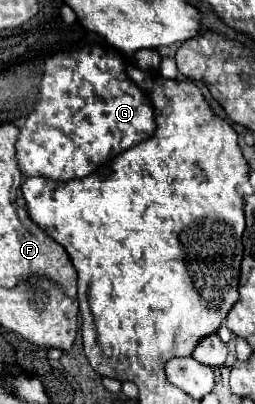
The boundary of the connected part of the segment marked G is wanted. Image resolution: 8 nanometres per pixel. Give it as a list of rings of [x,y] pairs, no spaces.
[[[90,46],[70,54],[56,54],[46,60],[46,70],[40,88],[40,100],[26,124],[20,128],[16,142],[16,158],[24,176],[48,176],[52,180],[70,180],[92,174],[102,162],[114,158],[122,150],[134,146],[142,138],[150,138],[154,132],[154,114],[150,114],[150,102],[142,98],[142,90],[126,78],[122,54],[116,50],[104,50]]]

